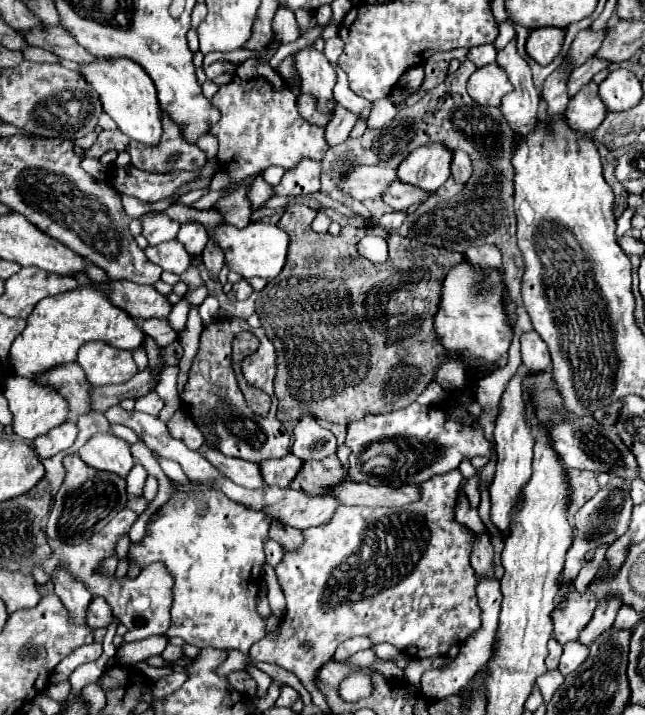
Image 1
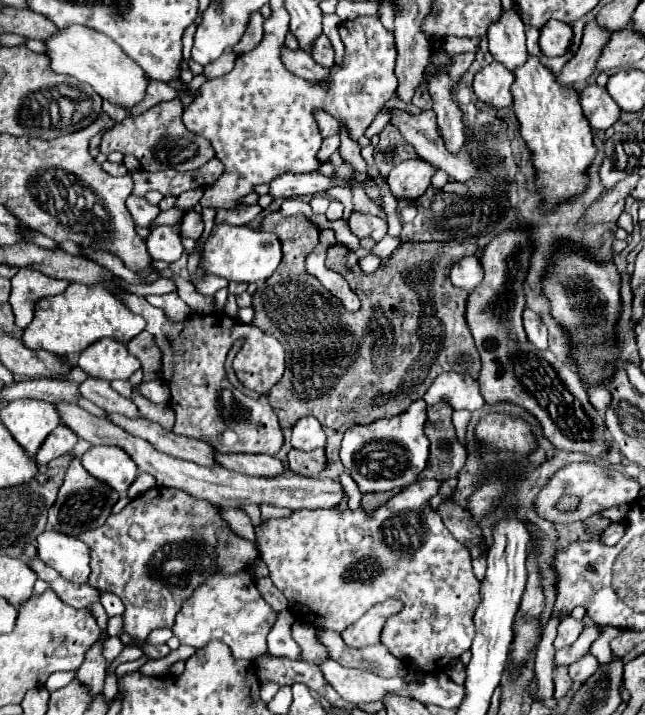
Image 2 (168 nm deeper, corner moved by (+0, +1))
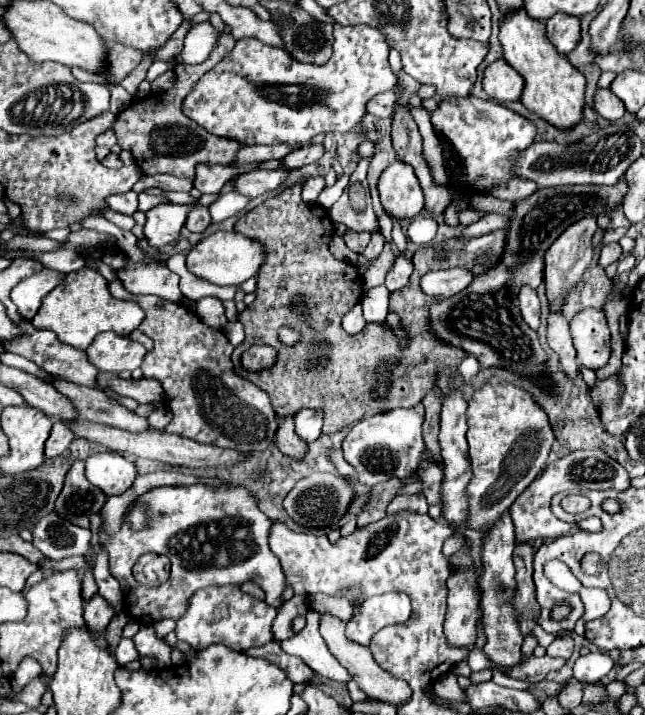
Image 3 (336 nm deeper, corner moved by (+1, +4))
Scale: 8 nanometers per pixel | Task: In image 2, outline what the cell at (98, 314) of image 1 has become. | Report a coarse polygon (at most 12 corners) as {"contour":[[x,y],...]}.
{"contour":[[103,286],[41,298],[21,340],[73,358],[145,320]]}

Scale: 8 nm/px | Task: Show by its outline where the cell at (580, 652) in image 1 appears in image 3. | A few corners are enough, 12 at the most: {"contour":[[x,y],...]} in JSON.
{"contour":[[590,653],[574,663],[574,679],[596,683],[614,667],[608,653]]}

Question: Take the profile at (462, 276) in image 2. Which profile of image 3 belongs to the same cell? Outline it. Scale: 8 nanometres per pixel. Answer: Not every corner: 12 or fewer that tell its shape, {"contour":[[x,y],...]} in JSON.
{"contour":[[464,269],[430,271],[420,279],[424,295],[448,299],[472,283]]}

